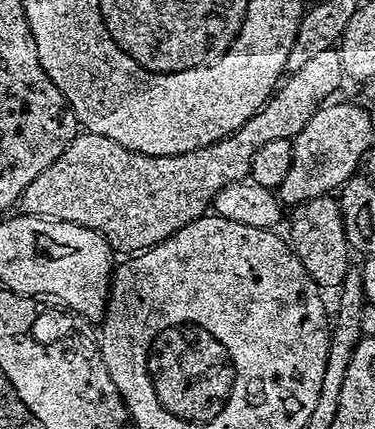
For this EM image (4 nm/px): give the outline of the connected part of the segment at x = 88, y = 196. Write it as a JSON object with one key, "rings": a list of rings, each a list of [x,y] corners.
{"rings":[[[334,47],[324,49],[324,53],[316,53],[316,57],[312,57],[312,61],[306,62],[301,69],[289,72],[281,86],[270,96],[270,100],[240,130],[233,131],[228,137],[212,145],[192,149],[183,155],[141,155],[91,131],[75,134],[64,153],[60,153],[60,157],[56,157],[56,161],[52,161],[52,165],[48,165],[48,169],[44,169],[44,173],[40,173],[40,177],[36,177],[36,181],[32,181],[28,189],[24,189],[20,200],[21,214],[84,225],[104,236],[115,252],[123,251],[121,254],[126,257],[139,251],[147,251],[149,247],[154,247],[184,229],[184,225],[207,214],[216,193],[220,193],[224,185],[232,185],[247,178],[252,157],[256,157],[256,149],[260,149],[260,145],[268,145],[268,141],[277,139],[293,140],[300,129],[304,129],[304,125],[312,121],[319,107],[334,97],[329,95],[336,94],[341,83],[344,83],[344,76],[340,53]]]}

